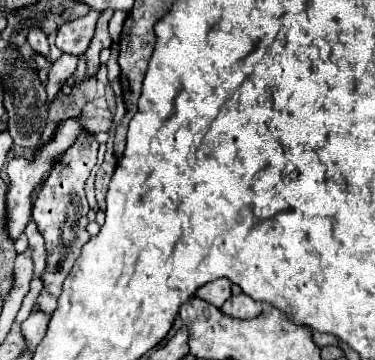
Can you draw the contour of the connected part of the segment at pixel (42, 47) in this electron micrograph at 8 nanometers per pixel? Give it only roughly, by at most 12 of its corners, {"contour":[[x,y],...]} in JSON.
{"contour":[[30,26],[28,44],[48,56],[48,36],[38,26]]}

